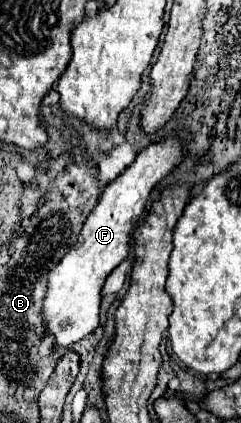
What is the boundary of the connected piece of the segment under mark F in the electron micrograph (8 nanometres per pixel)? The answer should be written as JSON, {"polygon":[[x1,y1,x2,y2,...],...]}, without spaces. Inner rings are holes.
{"polygon":[[175,136,143,148,133,160,133,164,125,168,105,188,99,204,87,216,77,242,67,250,59,264,49,270,47,296,43,300,41,316,45,328,43,334,53,338,53,348,67,348,87,338,99,326,99,292,105,284,105,278,127,258,131,248,131,232,135,230,135,222,145,212,149,192,157,182,161,182,169,172,173,172,181,158,181,142]]}

